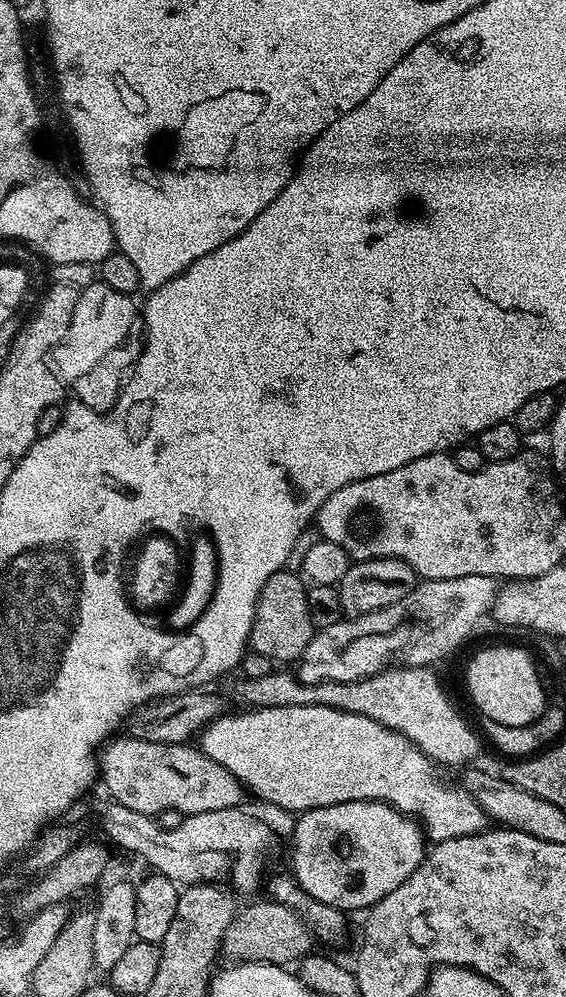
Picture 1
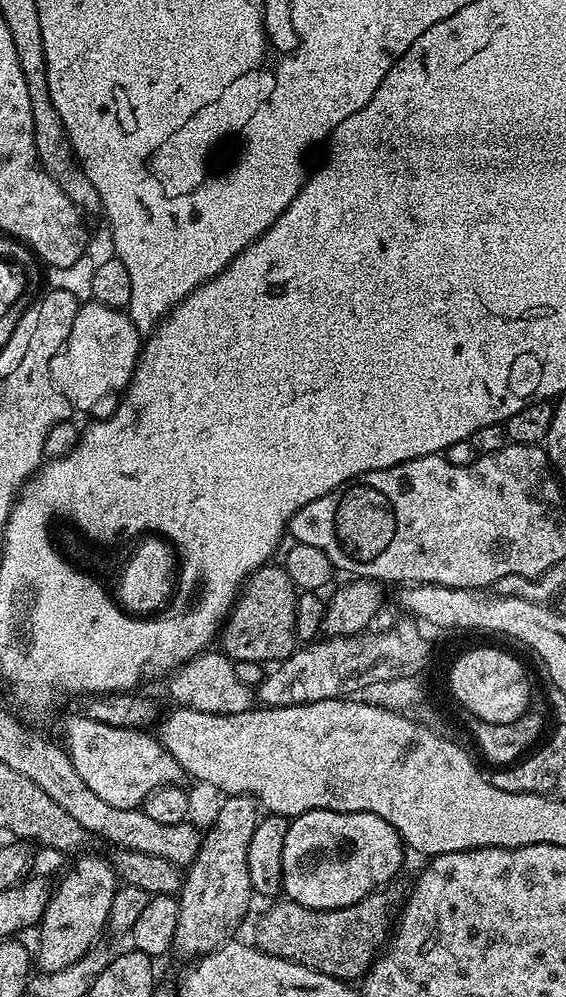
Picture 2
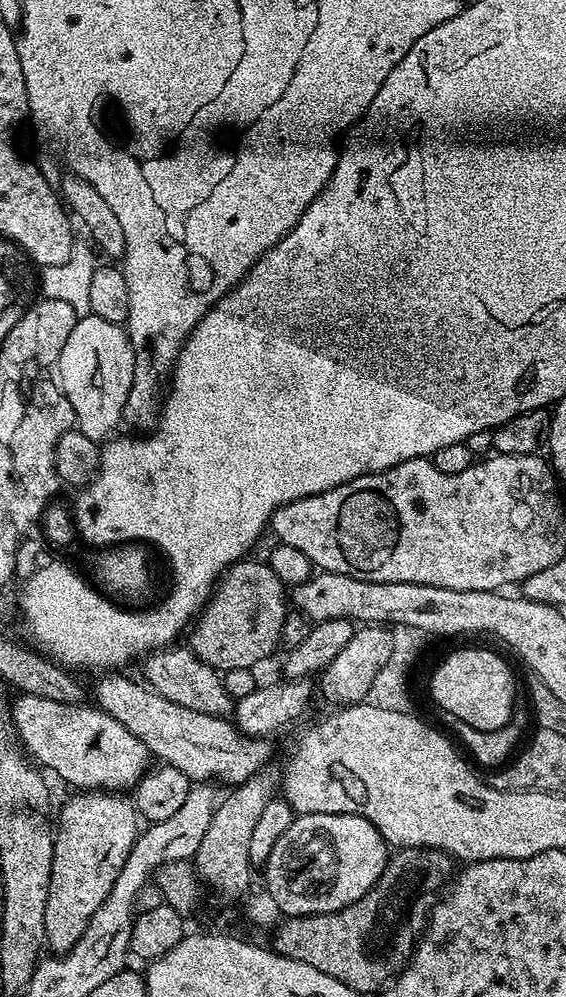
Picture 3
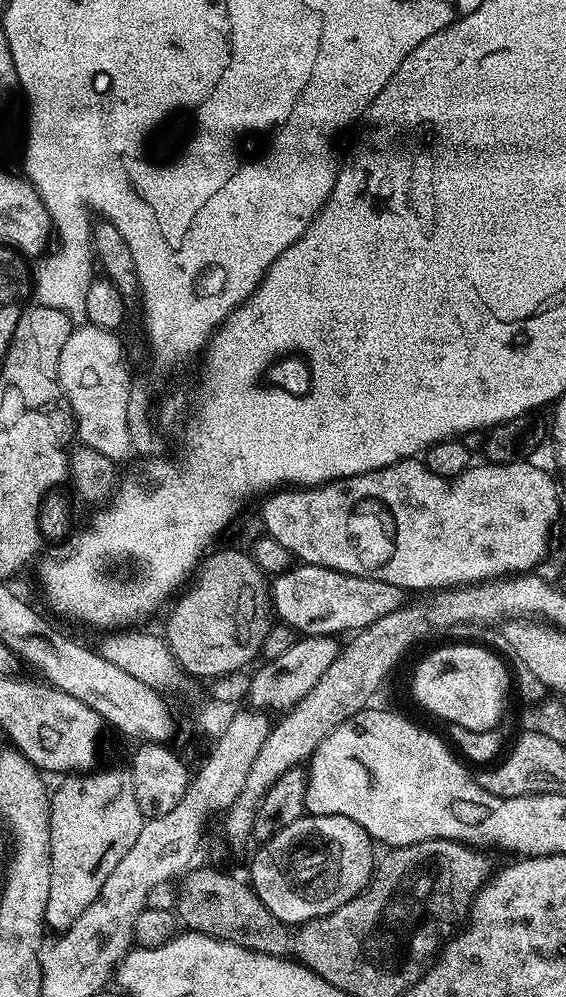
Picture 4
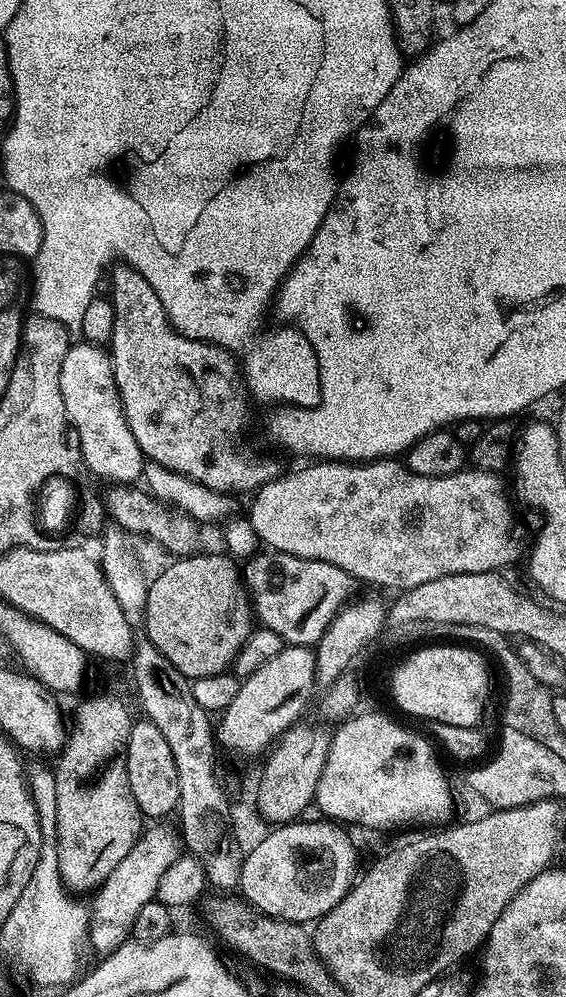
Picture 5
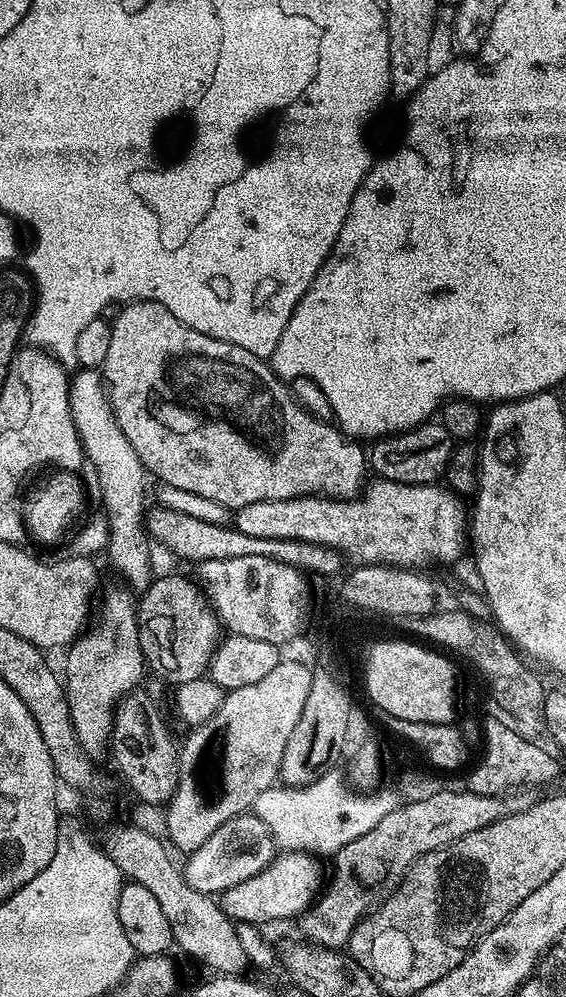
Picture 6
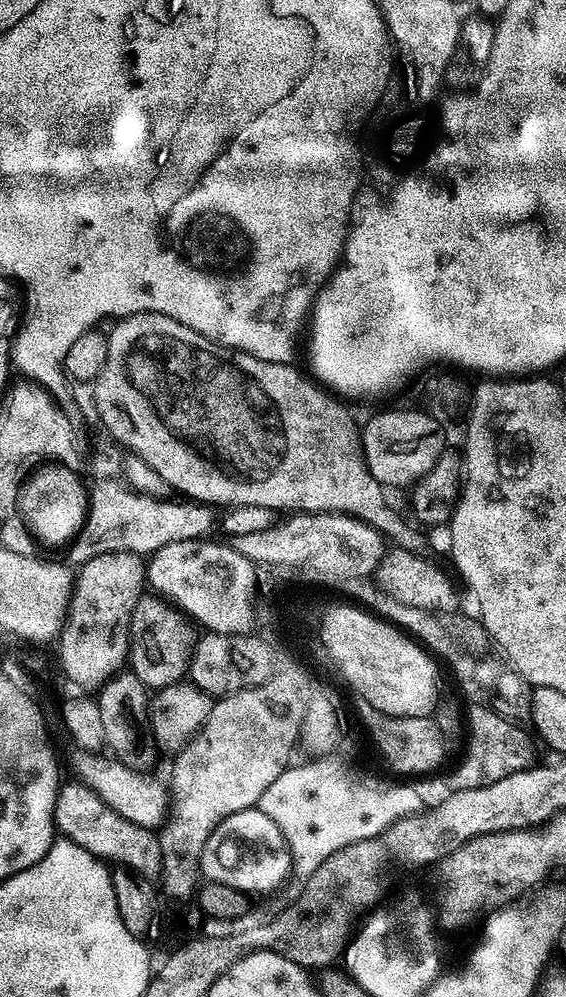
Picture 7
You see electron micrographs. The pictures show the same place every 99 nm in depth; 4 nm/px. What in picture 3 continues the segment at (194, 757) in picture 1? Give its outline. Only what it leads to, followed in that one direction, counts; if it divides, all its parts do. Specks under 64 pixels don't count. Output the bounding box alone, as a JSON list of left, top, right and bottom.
[11,695,150,793]

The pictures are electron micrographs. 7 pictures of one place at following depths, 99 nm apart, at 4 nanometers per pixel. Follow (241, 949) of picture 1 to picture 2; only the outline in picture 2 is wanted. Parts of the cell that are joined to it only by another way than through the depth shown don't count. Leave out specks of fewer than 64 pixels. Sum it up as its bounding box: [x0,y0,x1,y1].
[255,890,394,981]

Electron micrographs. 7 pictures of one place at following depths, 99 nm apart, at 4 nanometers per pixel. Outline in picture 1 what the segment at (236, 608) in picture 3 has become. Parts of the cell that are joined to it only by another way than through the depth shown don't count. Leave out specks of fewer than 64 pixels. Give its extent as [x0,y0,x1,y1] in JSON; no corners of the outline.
[248,570,316,662]

